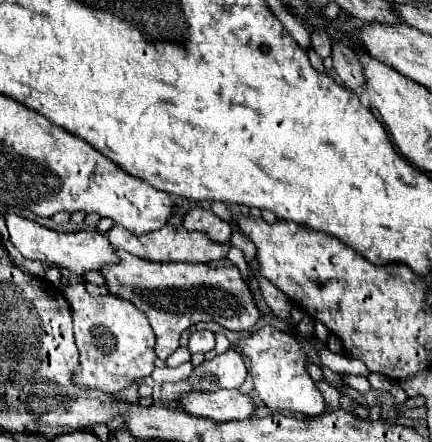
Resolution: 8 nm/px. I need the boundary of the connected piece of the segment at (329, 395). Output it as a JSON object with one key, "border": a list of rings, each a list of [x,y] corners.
{"border":[[[318,382],[318,390],[324,394],[326,412],[332,412],[332,410],[340,408],[340,394],[338,394],[338,390],[334,390],[334,388],[328,386],[326,382]]]}

